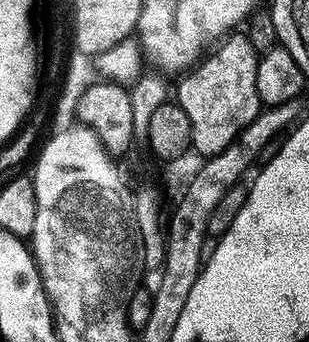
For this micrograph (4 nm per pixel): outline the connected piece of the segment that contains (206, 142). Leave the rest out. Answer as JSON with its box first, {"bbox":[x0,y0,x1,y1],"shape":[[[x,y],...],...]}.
{"bbox":[175,35,262,159],"shape":[[[247,35],[229,36],[221,40],[215,46],[216,54],[205,56],[190,72],[179,78],[180,86],[176,89],[175,104],[186,111],[186,119],[190,119],[190,131],[192,132],[192,149],[201,153],[201,158],[207,159],[226,151],[230,143],[245,127],[254,120],[262,111],[260,100],[258,99],[258,63],[260,58],[255,47],[250,43]]]}

